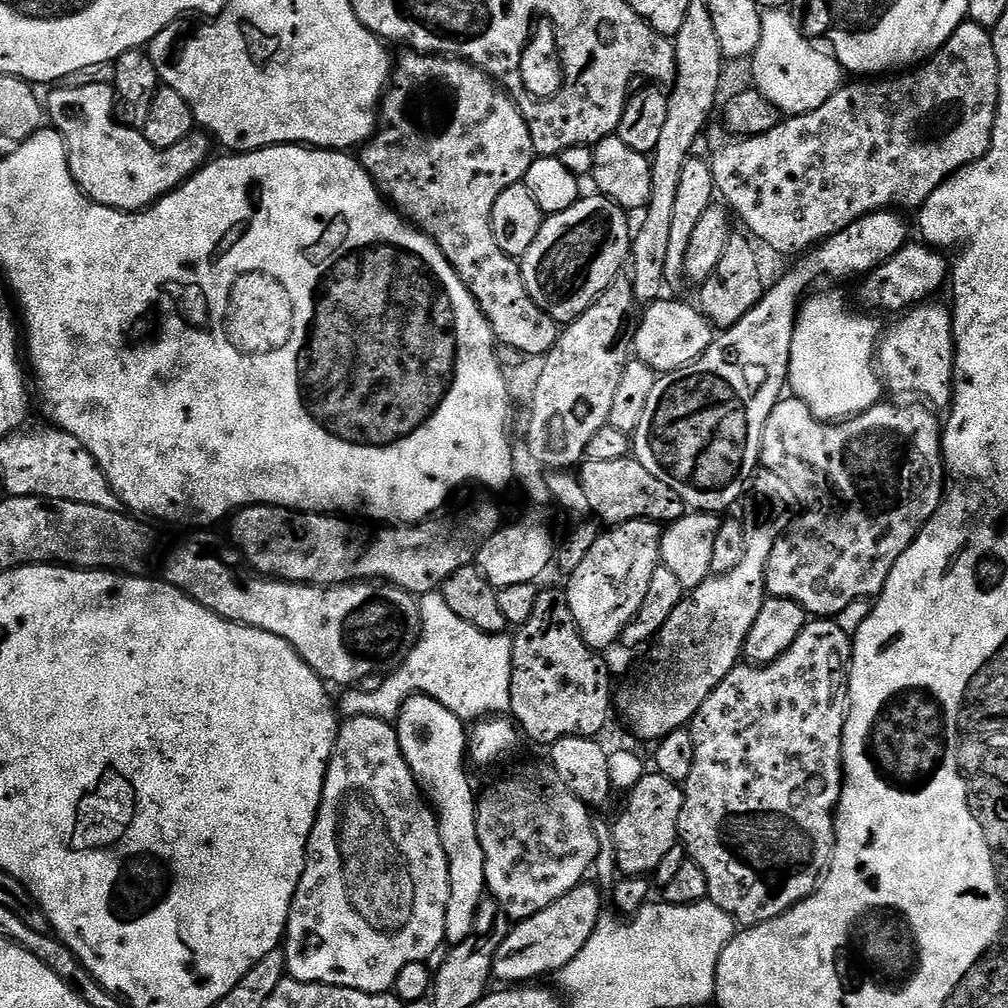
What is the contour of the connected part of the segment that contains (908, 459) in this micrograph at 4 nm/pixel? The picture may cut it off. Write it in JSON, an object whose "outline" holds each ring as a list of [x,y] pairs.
{"outline":[[[782,398],[770,410],[770,418],[766,418],[766,430],[762,430],[762,446],[760,447],[760,464],[768,472],[773,472],[782,483],[788,487],[788,492],[793,496],[792,513],[788,516],[788,528],[781,527],[775,533],[772,549],[766,562],[766,576],[764,586],[769,597],[777,596],[798,602],[805,613],[812,618],[834,618],[850,606],[850,602],[859,600],[871,601],[879,596],[880,591],[886,586],[890,578],[890,570],[902,558],[910,542],[920,532],[920,525],[932,515],[934,499],[932,492],[940,488],[940,474],[944,472],[944,450],[942,447],[942,420],[931,407],[920,402],[892,402],[886,404],[879,402],[861,416],[853,416],[851,420],[840,423],[825,422],[814,418],[806,405],[795,398]]]}

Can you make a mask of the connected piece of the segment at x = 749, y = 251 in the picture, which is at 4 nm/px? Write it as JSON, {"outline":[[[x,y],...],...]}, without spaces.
{"outline":[[[734,234],[730,238],[726,254],[722,254],[722,262],[718,262],[712,277],[698,288],[700,312],[708,319],[709,324],[720,330],[734,326],[739,320],[746,318],[746,314],[750,314],[750,310],[758,306],[766,291],[764,272],[760,269],[760,260],[756,257],[755,250],[752,249],[753,241],[747,235],[744,236]]]}

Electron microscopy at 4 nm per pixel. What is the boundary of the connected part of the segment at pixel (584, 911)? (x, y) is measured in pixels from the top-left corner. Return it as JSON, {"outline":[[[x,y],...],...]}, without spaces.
{"outline":[[[591,882],[579,884],[570,894],[558,898],[546,910],[530,918],[519,921],[509,931],[507,938],[498,946],[492,975],[498,981],[505,980],[505,985],[512,986],[517,982],[536,982],[539,976],[559,974],[590,942],[590,934],[598,926],[602,909],[600,909],[600,892]]]}

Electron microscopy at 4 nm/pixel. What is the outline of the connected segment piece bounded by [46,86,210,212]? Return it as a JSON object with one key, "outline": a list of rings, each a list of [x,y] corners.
{"outline":[[[56,86],[49,92],[52,93],[46,96],[46,116],[66,142],[70,174],[78,187],[91,200],[102,206],[118,208],[122,212],[141,211],[173,192],[179,184],[190,179],[199,168],[204,167],[209,159],[208,144],[210,145],[210,140],[207,135],[193,134],[188,139],[178,142],[178,146],[155,148],[150,146],[150,142],[146,142],[143,131],[136,129],[135,132],[134,129],[119,124],[115,114],[112,113],[114,92],[111,87],[66,88]]]}

